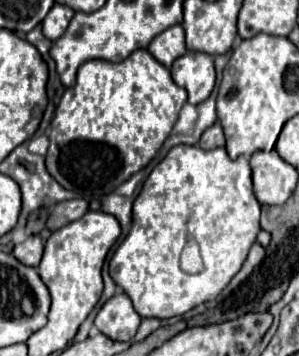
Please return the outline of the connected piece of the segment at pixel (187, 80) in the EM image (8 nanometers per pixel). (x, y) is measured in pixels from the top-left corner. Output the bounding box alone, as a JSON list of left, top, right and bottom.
[172,52,216,104]

